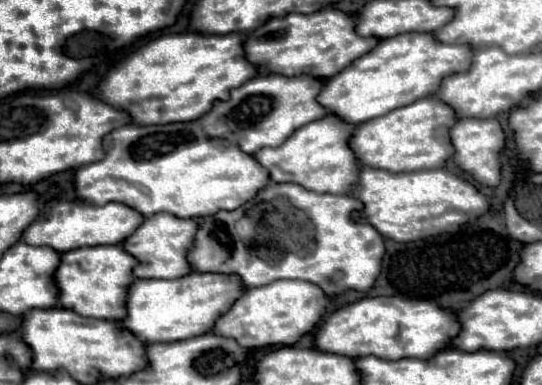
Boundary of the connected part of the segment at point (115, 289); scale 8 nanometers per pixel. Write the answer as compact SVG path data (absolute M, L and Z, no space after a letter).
M118 245L78 247L60 255L60 265L54 273L54 285L58 289L58 305L74 309L82 317L120 321L126 317L126 289L134 281L132 267L136 265Z

